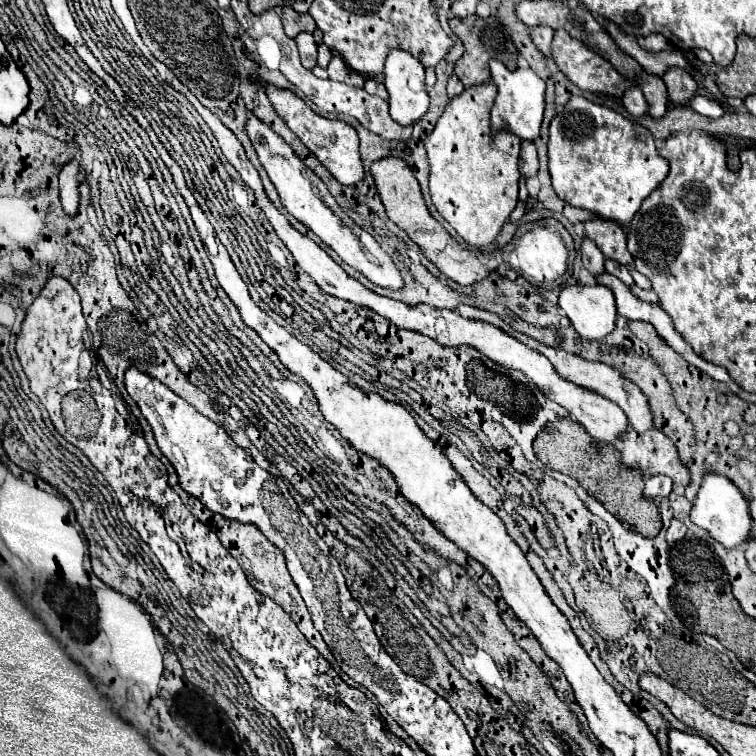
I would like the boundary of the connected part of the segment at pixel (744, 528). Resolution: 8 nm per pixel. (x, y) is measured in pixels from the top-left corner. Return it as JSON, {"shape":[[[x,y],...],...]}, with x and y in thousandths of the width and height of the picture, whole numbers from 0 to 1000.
{"shape":[[[937,624],[929,632],[923,656],[915,667],[913,675],[913,688],[918,693],[923,693],[926,698],[937,701],[942,712],[947,712],[950,717],[955,717],[960,725],[971,725],[979,722],[981,717],[987,717],[989,706],[992,706],[992,677],[989,677],[989,661],[984,659],[984,653],[974,646],[971,638],[966,638],[958,627],[950,624]]]}

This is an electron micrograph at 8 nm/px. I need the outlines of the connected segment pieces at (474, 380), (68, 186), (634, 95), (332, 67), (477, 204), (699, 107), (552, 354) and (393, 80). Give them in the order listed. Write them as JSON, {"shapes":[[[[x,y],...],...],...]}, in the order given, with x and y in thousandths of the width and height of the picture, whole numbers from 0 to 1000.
{"shapes":[[[[603,460],[601,463],[601,471],[606,471],[606,474],[622,474],[622,468],[624,468],[624,481],[614,481],[616,489],[619,489],[619,516],[624,516],[632,526],[646,529],[653,537],[659,537],[677,556],[683,556],[683,558],[704,558],[709,553],[709,545],[712,545],[709,511],[701,508],[690,492],[667,489],[667,487],[646,479],[643,471],[635,471],[635,466],[630,466],[624,460]]],[[[93,212],[79,228],[79,265],[90,283],[103,283],[103,212]]],[[[831,116],[823,127],[823,135],[836,156],[847,156],[847,153],[857,151],[857,135],[847,116]]],[[[442,74],[437,79],[434,98],[437,98],[439,106],[455,108],[455,111],[463,111],[463,114],[471,114],[471,116],[481,116],[481,108],[484,108],[484,103],[476,95],[460,90],[460,85],[455,85],[455,79],[450,74]]],[[[651,108],[616,116],[593,135],[577,169],[561,185],[569,217],[571,270],[606,312],[627,328],[646,325],[685,270],[688,185],[672,180],[672,175],[651,185],[646,175],[646,148],[653,130],[656,114]]],[[[918,127],[913,132],[913,143],[921,148],[921,151],[929,151],[934,156],[952,156],[958,151],[955,140],[939,130],[931,130],[931,127]]],[[[608,405],[608,407],[606,407],[606,415],[608,415],[611,421],[646,426],[646,429],[661,434],[664,439],[669,439],[672,444],[683,447],[685,452],[696,455],[698,460],[704,460],[704,463],[720,468],[720,471],[730,479],[730,484],[733,484],[733,489],[738,492],[741,500],[746,500],[746,503],[751,503],[751,505],[757,505],[757,508],[762,508],[762,511],[767,511],[767,513],[778,513],[778,516],[783,516],[783,519],[791,519],[794,524],[799,524],[799,526],[810,529],[812,534],[817,534],[817,537],[825,542],[825,548],[828,548],[833,563],[841,566],[844,571],[854,571],[857,566],[865,566],[865,561],[862,561],[862,548],[860,548],[860,540],[857,540],[857,529],[852,529],[852,521],[847,519],[847,513],[841,513],[833,503],[825,503],[825,497],[820,497],[820,492],[815,492],[815,487],[810,489],[810,487],[804,487],[802,481],[778,479],[778,476],[772,476],[772,474],[767,474],[767,471],[762,471],[762,468],[749,466],[749,463],[728,460],[728,458],[722,458],[722,455],[717,455],[717,452],[709,452],[706,447],[701,447],[701,444],[696,444],[696,442],[680,437],[677,431],[672,431],[667,423],[661,423],[656,415],[651,415],[651,413],[646,413],[646,410],[635,410],[635,407],[624,407],[624,405]]],[[[519,66],[508,90],[508,114],[516,124],[516,156],[529,167],[553,161],[566,148],[561,87],[537,69]]]]}

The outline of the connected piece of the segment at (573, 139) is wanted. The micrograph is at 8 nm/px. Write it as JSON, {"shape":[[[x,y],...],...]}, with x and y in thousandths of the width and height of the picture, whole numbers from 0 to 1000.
{"shape":[[[757,127],[746,148],[735,151],[728,164],[728,185],[725,185],[725,222],[730,233],[730,246],[735,257],[762,272],[780,278],[791,283],[796,291],[812,291],[812,294],[833,294],[839,283],[847,278],[849,265],[868,251],[876,238],[884,233],[884,214],[870,206],[870,198],[865,193],[865,180],[847,164],[825,156],[823,151],[786,138],[770,127]]]}

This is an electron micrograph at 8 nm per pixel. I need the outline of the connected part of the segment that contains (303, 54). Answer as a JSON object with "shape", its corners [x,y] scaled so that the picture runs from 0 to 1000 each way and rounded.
{"shape":[[[397,45],[389,50],[392,58],[394,58],[394,66],[397,66],[397,79],[399,79],[399,87],[402,90],[415,90],[418,87],[418,56],[415,56],[415,48],[413,45]]]}

